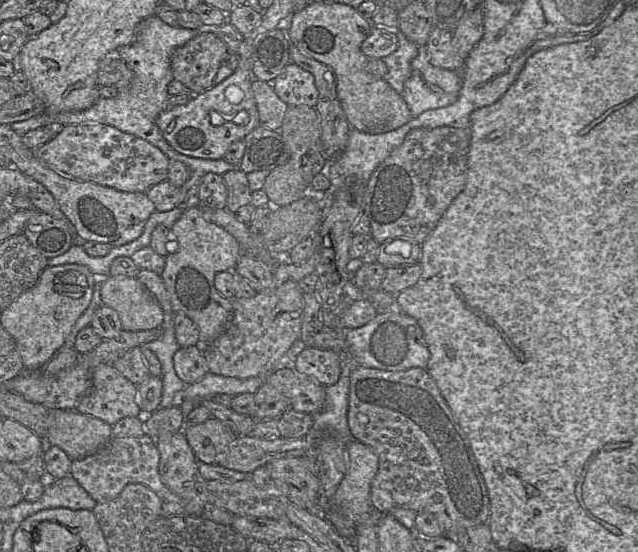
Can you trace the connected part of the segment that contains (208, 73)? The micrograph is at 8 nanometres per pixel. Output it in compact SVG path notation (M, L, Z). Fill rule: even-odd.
M200 33L172 53L173 77L198 95L213 86L226 52L226 44L216 34Z

